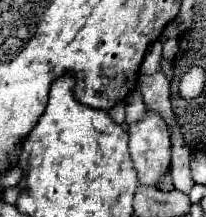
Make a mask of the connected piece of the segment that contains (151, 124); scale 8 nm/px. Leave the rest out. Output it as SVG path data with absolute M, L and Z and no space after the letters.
M146 110L146 116L130 128L130 156L144 186L158 186L170 170L170 134L160 114Z

